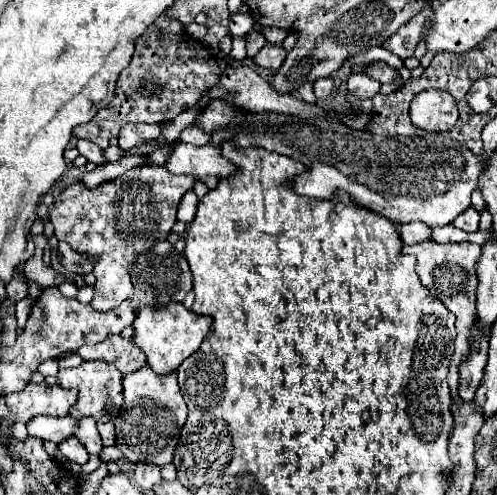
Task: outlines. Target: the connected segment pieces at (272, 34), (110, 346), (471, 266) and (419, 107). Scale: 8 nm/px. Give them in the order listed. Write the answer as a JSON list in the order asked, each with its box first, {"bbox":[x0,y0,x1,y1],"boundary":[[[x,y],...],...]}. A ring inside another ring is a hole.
[{"bbox":[264,27,288,45],"boundary":[[[264,27],[264,35],[266,35],[266,39],[270,43],[282,45],[284,43],[284,37],[288,35],[288,31],[286,29],[278,29],[278,27]]]},{"bbox":[78,335,146,375],"boundary":[[[112,335],[108,341],[102,341],[100,345],[84,345],[78,349],[78,355],[84,361],[106,361],[120,369],[122,375],[128,375],[136,369],[140,369],[146,363],[144,353],[136,349],[136,343],[130,339],[124,339],[122,335]]]},{"bbox":[404,241,480,403],"boundary":[[[424,241],[418,245],[412,245],[404,251],[414,253],[418,259],[418,277],[420,281],[436,295],[454,315],[456,315],[456,341],[454,341],[454,355],[450,359],[448,369],[448,385],[450,385],[450,397],[452,403],[460,403],[458,395],[458,381],[460,381],[460,365],[466,361],[466,357],[472,351],[472,327],[476,319],[470,319],[470,309],[474,311],[476,305],[476,261],[480,261],[480,245],[476,243],[436,243],[436,241]]]},{"bbox":[410,91,458,133],"boundary":[[[422,91],[410,105],[410,119],[416,127],[430,133],[446,131],[454,127],[458,119],[456,99],[448,91]]]}]

